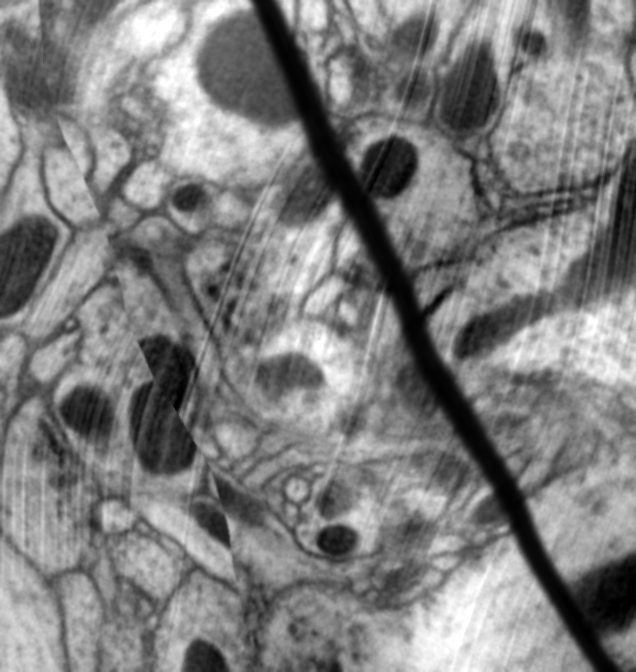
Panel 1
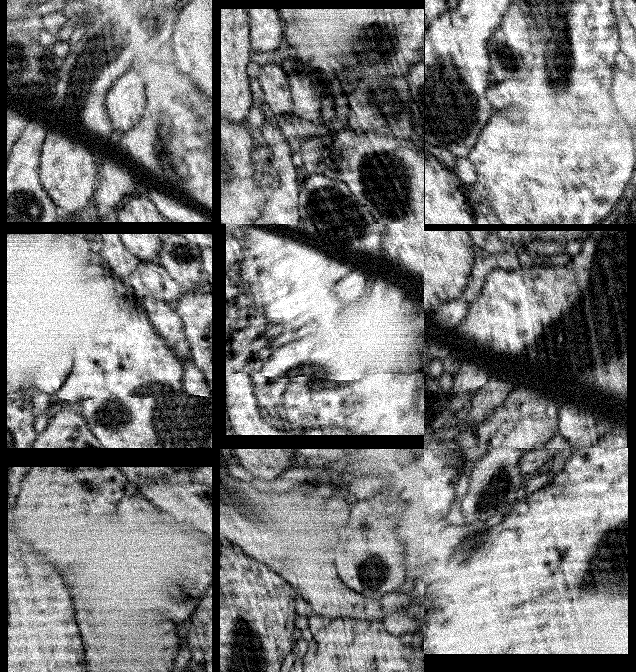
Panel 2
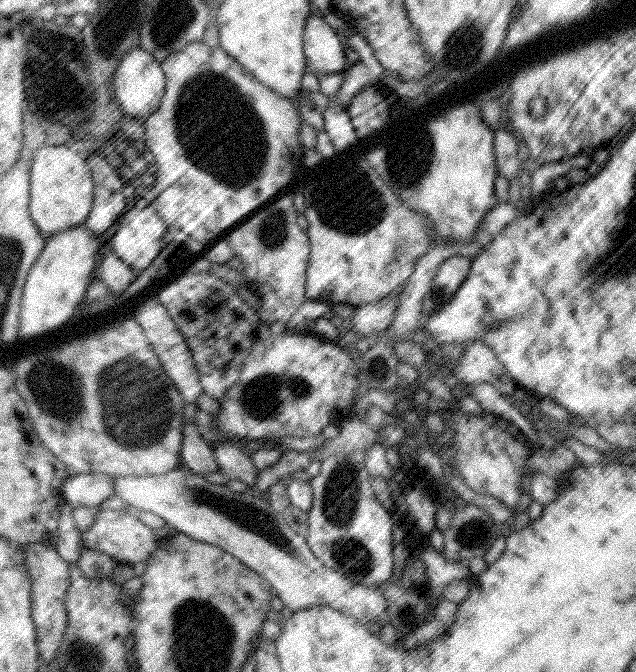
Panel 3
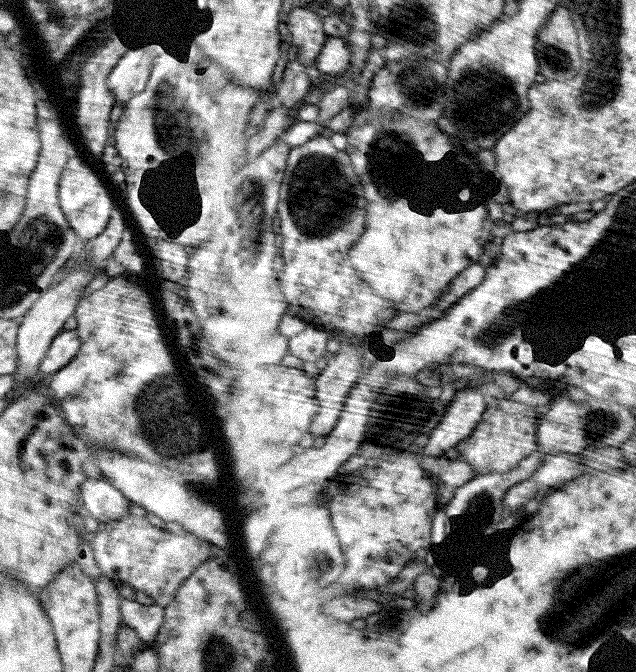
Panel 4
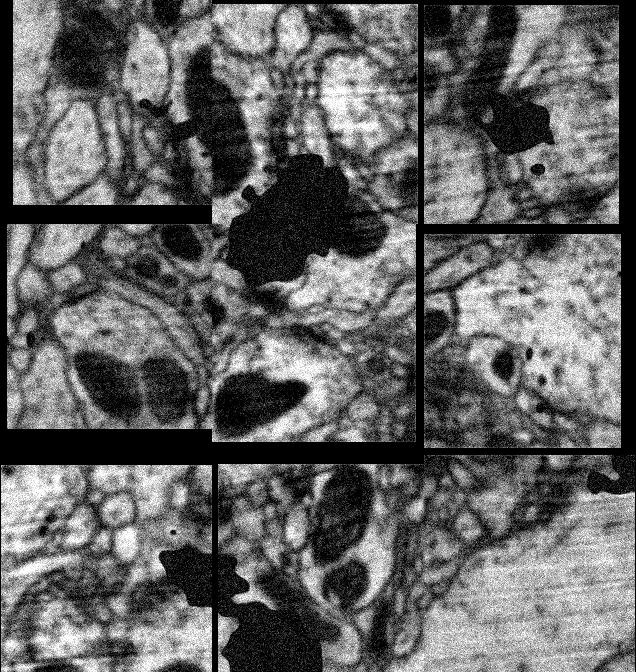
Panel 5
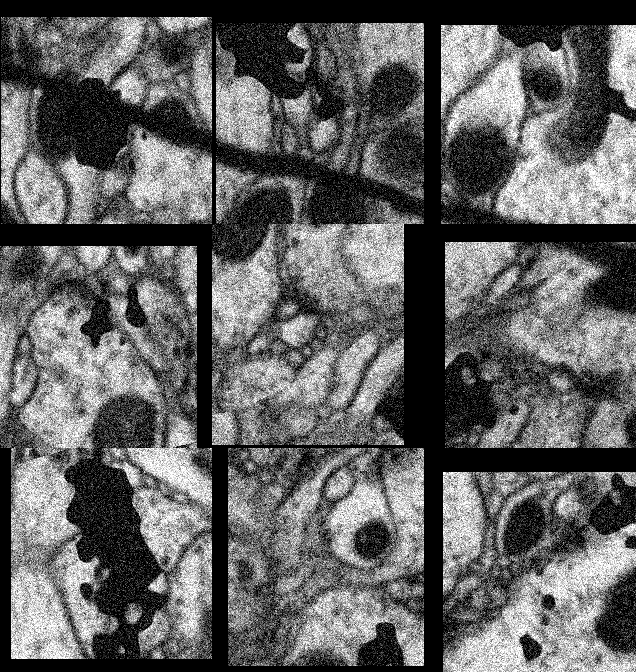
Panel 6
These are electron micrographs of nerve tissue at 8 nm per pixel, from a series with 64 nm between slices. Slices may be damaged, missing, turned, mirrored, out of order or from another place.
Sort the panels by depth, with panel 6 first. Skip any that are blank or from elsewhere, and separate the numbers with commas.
6, 4, 2, 1, 3, 5

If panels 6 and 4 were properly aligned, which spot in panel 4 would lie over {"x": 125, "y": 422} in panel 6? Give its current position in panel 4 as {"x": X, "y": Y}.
{"x": 179, "y": 397}

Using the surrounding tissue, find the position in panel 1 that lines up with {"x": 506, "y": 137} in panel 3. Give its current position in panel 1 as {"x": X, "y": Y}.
{"x": 486, "y": 167}

